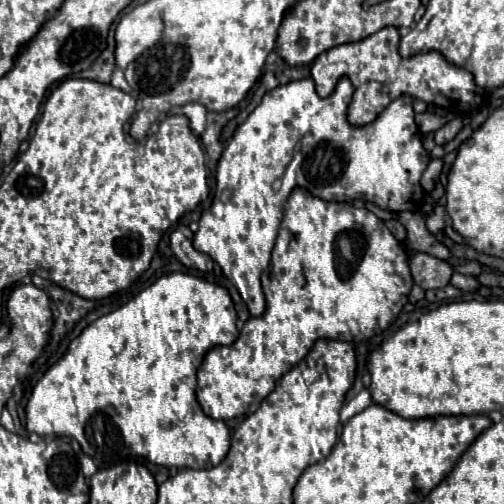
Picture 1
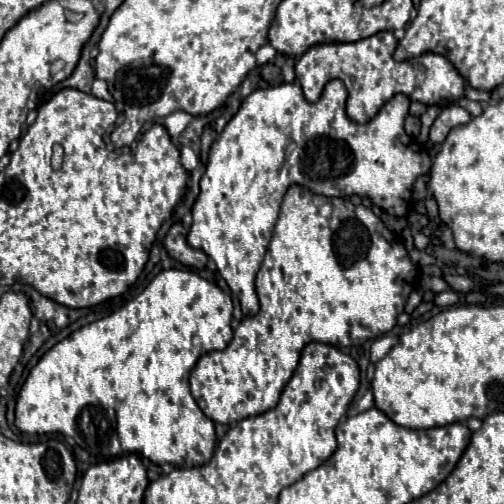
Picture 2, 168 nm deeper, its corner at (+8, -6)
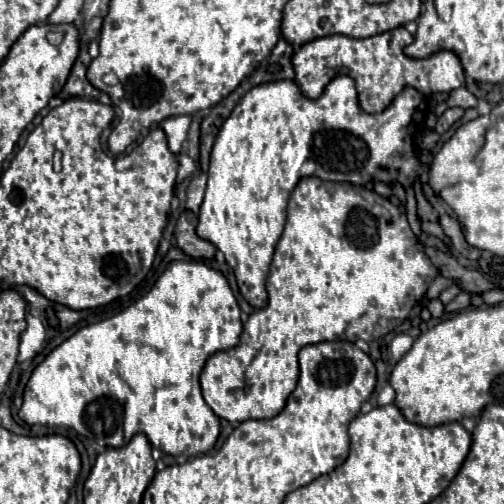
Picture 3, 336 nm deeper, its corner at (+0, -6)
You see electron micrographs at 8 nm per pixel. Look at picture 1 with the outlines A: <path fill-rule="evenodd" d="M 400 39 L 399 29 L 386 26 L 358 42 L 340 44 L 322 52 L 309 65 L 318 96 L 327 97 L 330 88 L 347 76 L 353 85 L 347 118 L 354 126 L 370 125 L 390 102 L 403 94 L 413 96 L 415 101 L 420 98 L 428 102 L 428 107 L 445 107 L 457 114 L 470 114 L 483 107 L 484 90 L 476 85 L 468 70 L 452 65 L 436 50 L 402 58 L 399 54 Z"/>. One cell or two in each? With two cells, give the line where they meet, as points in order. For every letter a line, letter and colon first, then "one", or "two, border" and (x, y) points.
A: one

